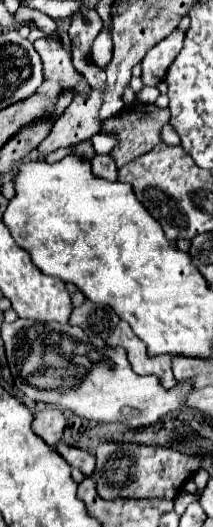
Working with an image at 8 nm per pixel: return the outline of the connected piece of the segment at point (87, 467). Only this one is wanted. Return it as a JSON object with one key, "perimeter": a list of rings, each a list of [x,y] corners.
{"perimeter":[[[58,442],[56,444],[56,450],[60,452],[60,456],[72,466],[72,468],[78,468],[84,472],[84,476],[92,476],[92,470],[94,470],[94,456],[80,450],[80,448],[74,448],[74,446],[66,446],[64,442]]]}

